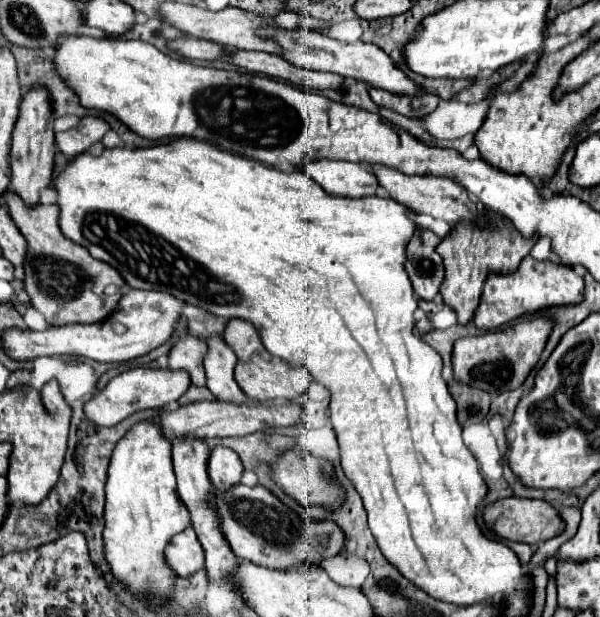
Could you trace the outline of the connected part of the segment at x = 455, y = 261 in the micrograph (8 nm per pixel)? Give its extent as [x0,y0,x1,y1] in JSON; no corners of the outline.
[437,209,537,325]

